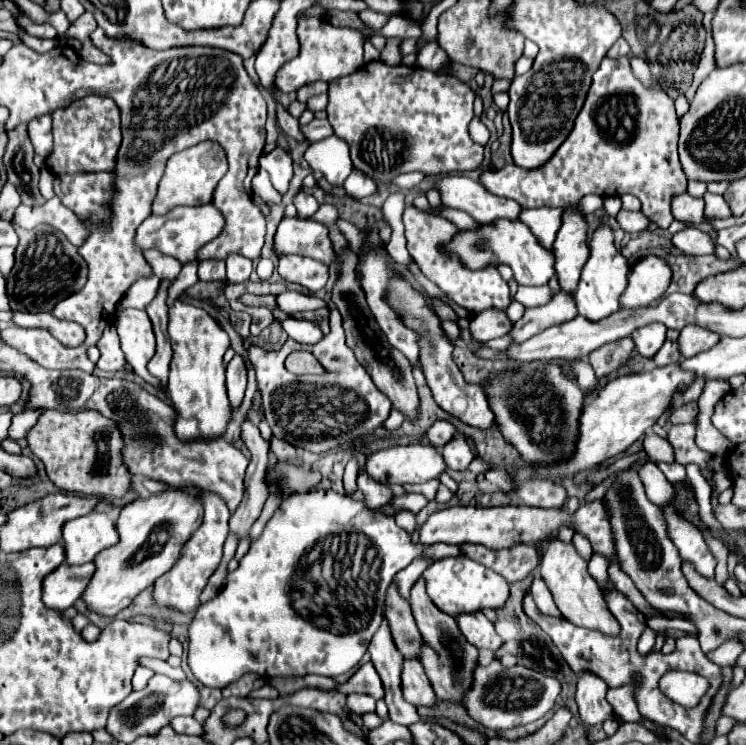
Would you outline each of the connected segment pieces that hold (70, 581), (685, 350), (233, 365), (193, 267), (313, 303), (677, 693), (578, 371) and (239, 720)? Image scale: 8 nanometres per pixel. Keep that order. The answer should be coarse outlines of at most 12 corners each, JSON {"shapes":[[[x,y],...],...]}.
{"shapes":[[[94,563],[60,565],[44,579],[44,603],[60,611],[86,591]],[[698,325],[680,331],[678,349],[684,359],[714,347],[718,333]],[[240,355],[226,365],[230,405],[238,407],[246,389],[246,365]],[[198,261],[182,267],[168,290],[169,307],[199,280]],[[296,291],[278,295],[278,307],[284,313],[314,311],[326,307],[318,297]],[[672,671],[660,691],[682,707],[696,707],[710,683],[696,673]],[[581,360],[570,364],[582,391],[597,393],[597,379],[592,366]],[[228,711],[224,715],[226,727],[238,727],[244,723],[244,711]]]}

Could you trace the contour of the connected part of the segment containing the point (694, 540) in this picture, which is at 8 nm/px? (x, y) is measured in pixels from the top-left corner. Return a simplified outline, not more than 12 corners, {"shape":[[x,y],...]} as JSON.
{"shape":[[666,517],[680,559],[714,579],[716,559],[702,533]]}

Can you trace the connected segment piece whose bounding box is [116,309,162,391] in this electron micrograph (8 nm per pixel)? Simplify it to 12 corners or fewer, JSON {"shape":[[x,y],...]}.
{"shape":[[120,309],[116,331],[134,373],[162,391],[146,371],[156,351],[152,323],[140,309]]}

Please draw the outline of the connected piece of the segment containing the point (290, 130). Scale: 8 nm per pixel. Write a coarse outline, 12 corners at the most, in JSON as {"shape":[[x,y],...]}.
{"shape":[[278,105],[278,125],[288,137],[304,141],[298,119]]}

